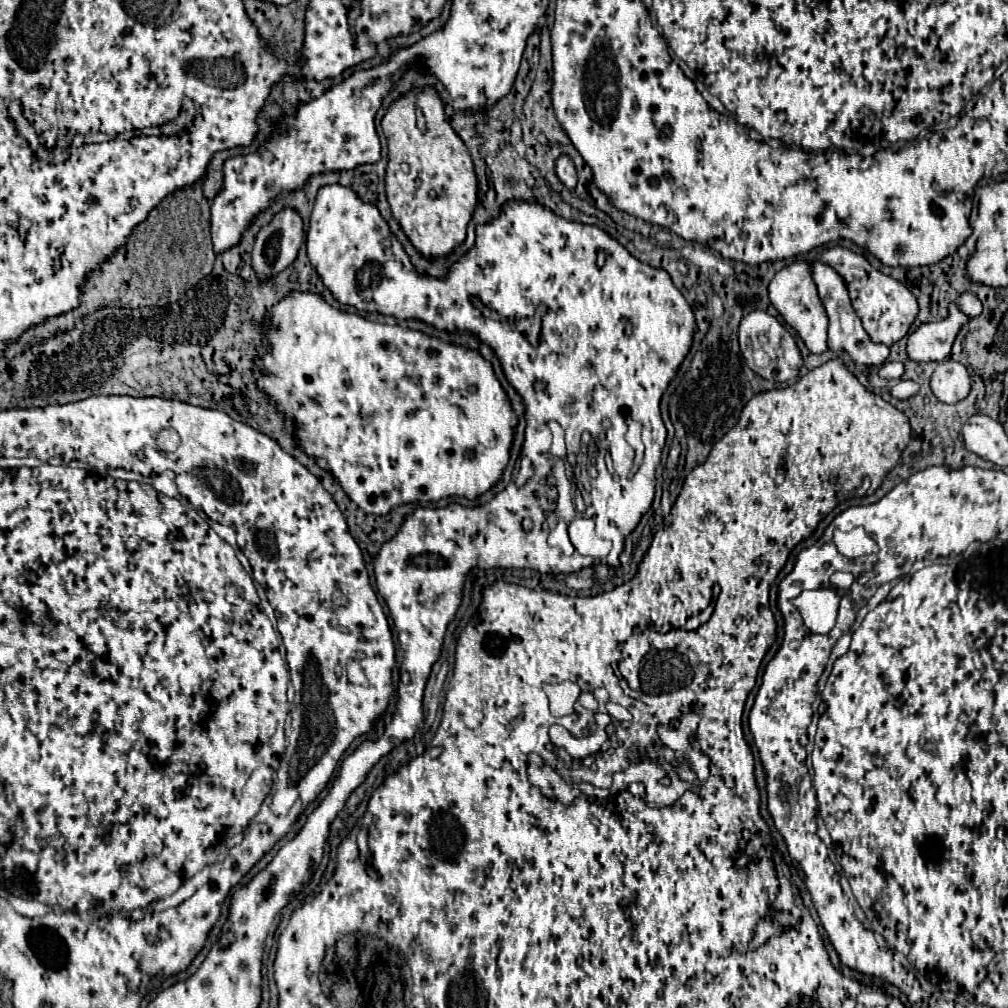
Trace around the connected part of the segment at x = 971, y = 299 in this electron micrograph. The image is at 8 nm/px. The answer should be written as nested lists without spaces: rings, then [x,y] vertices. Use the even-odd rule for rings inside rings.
[[[965,292],[965,294],[961,294],[961,296],[959,296],[957,306],[959,306],[959,310],[961,310],[965,316],[969,316],[969,318],[979,316],[979,314],[981,314],[981,310],[983,310],[981,300],[979,300],[975,294],[969,294],[969,292]]]

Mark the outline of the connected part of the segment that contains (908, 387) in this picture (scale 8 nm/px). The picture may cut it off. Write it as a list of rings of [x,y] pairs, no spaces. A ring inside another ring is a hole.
[[[899,380],[893,384],[893,388],[889,390],[889,394],[897,400],[909,400],[911,396],[915,396],[919,392],[919,384],[913,380]]]

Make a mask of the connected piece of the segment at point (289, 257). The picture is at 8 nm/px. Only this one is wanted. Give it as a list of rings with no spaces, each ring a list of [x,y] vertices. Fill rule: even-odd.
[[[283,208],[265,224],[253,248],[253,268],[261,272],[261,280],[275,276],[297,258],[299,246],[303,242],[303,220],[293,208]]]

